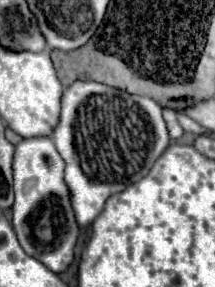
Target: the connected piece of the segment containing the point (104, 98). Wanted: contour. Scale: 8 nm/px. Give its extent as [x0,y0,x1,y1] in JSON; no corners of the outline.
[52,81,170,227]

